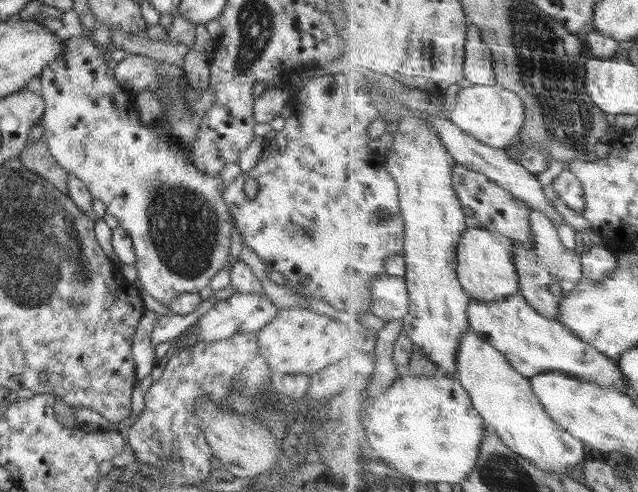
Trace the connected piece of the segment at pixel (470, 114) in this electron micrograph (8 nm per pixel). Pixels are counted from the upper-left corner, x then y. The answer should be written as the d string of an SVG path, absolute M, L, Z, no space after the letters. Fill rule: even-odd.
M500 83L493 86L473 85L461 89L448 117L480 141L492 147L507 148L519 140L526 126L527 107L522 96Z

